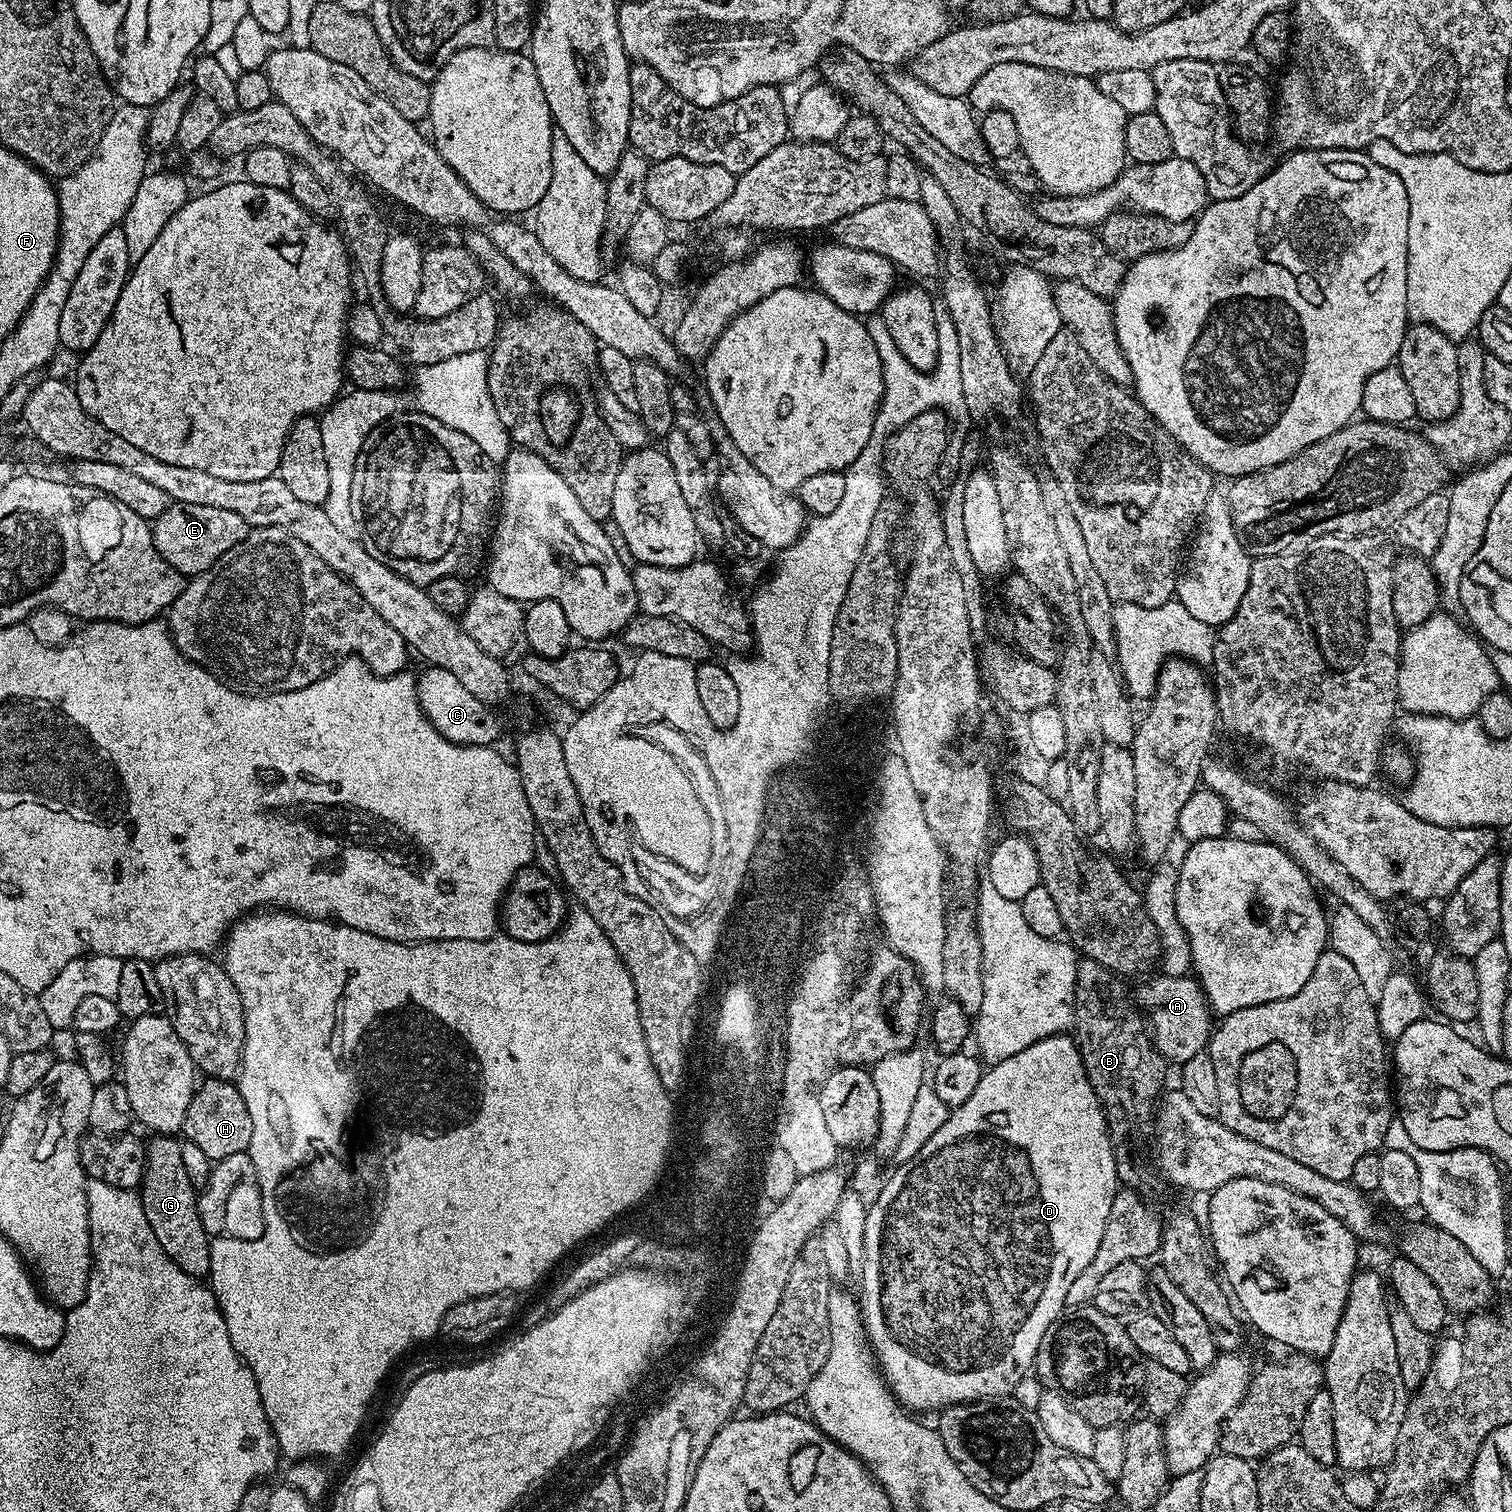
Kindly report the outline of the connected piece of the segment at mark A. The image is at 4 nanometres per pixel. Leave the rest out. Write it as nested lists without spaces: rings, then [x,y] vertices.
[[[1191,975],[1166,976],[1144,988],[1140,996],[1144,999],[1143,1007],[1152,1011],[1150,1016],[1150,1035],[1152,1043],[1164,1055],[1165,1061],[1184,1065],[1188,1059],[1201,1055],[1208,1047],[1208,1041],[1214,1031],[1214,1013],[1208,1006],[1208,999],[1200,989],[1199,980]]]

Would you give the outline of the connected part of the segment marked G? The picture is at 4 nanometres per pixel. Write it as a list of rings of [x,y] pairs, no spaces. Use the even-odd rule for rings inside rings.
[[[153,1135],[146,1144],[146,1162],[144,1181],[141,1182],[138,1195],[142,1210],[146,1210],[146,1222],[158,1238],[158,1246],[188,1276],[207,1277],[210,1270],[210,1246],[212,1240],[202,1226],[198,1214],[198,1188],[190,1182],[186,1166],[182,1166],[182,1143],[175,1135]]]

